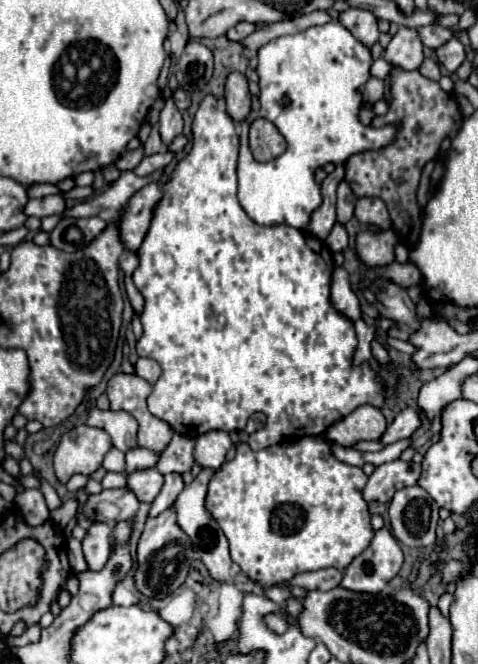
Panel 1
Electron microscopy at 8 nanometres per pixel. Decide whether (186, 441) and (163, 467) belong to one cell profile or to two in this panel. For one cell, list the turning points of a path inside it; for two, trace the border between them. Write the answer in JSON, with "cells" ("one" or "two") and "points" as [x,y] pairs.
{"cells":"one","points":[[168,452]]}

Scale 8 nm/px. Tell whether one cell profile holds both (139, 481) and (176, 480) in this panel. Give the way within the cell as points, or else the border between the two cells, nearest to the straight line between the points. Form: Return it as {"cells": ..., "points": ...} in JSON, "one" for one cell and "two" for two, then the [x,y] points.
{"cells":"two","points":[[151,503],[156,499],[156,496],[158,496],[160,490],[162,489],[162,486],[164,485],[164,475]]}

